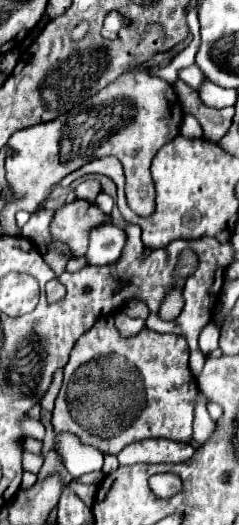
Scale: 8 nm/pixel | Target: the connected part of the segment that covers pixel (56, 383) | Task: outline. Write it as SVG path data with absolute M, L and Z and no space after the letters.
M64 367L59 368L56 371L56 373L54 374L54 377L53 377L53 381L52 381L48 391L42 398L43 401L41 401L41 407L49 412L52 412L52 410L54 408L55 399L62 386L63 372L64 372Z

